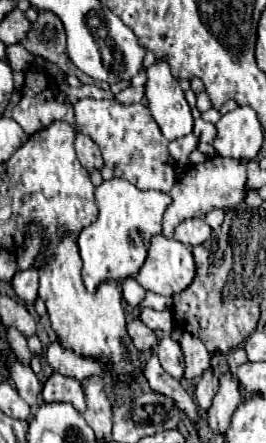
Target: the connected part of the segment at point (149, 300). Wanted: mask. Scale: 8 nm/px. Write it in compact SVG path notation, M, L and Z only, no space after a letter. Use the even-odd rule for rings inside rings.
M147 292L145 300L143 300L143 306L155 308L155 310L169 310L171 308L171 298L159 296L159 294L153 294L153 292Z

